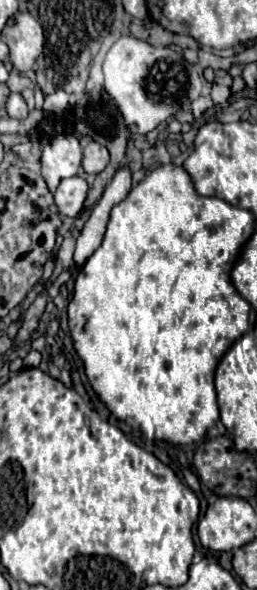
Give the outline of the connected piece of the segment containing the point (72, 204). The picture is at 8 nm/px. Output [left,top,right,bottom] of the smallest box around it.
[54,175,88,217]

